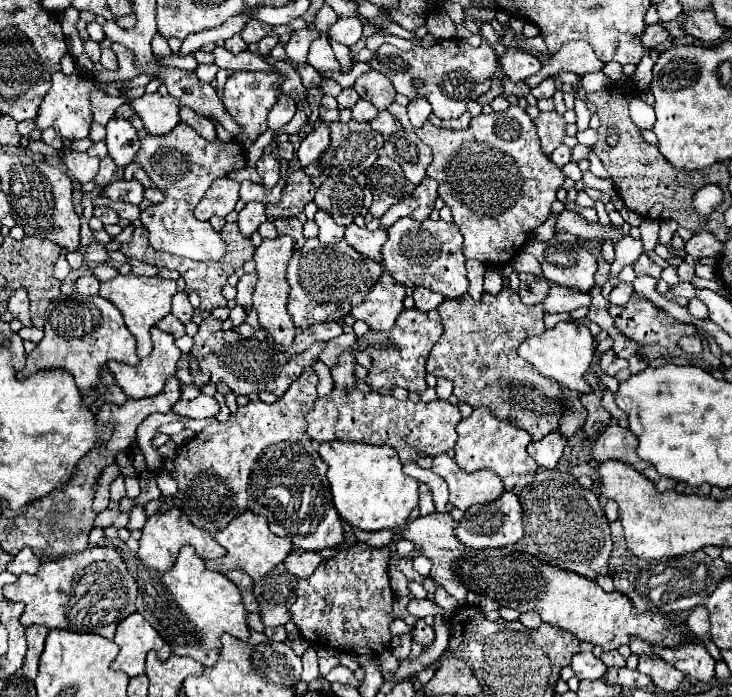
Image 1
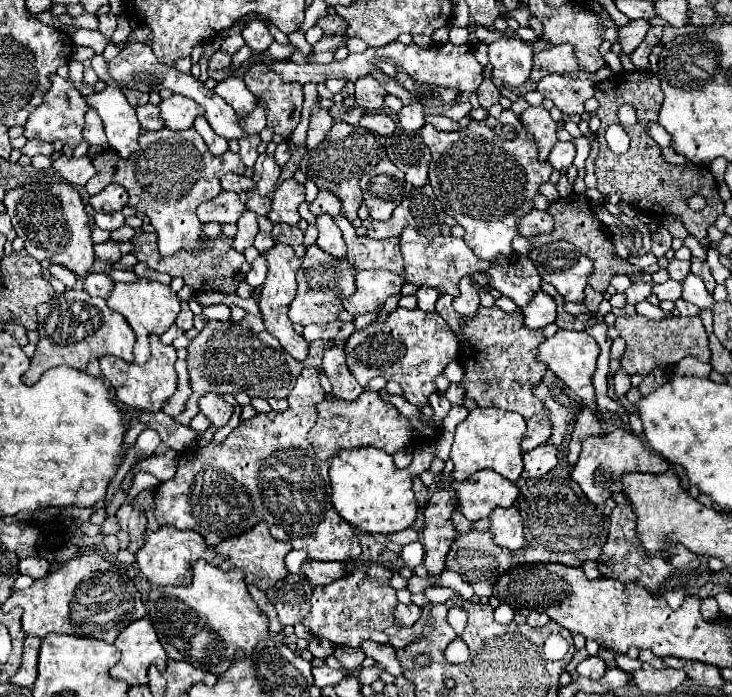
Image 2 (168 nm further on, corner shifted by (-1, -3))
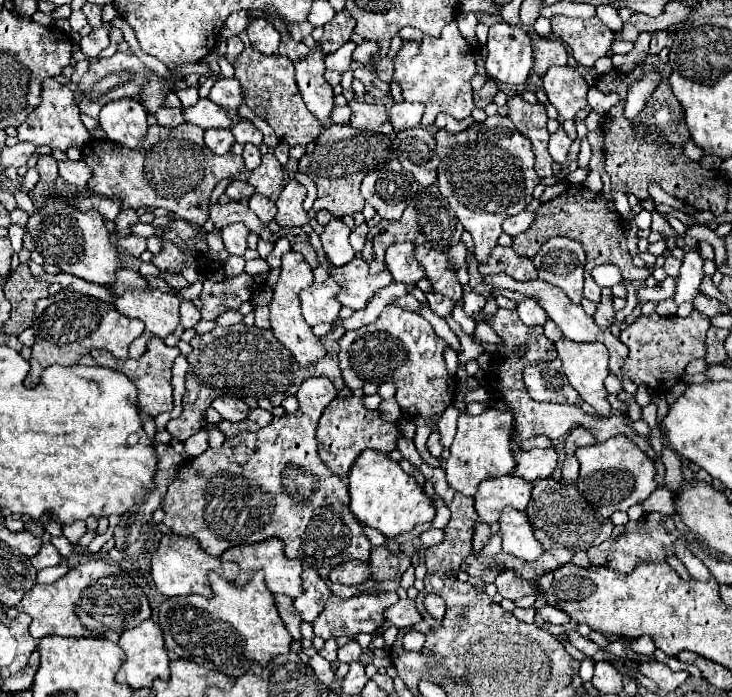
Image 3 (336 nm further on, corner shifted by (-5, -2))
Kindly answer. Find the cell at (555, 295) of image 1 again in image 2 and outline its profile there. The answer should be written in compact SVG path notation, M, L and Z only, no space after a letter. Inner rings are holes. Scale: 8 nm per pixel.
M538 291L526 309L522 309L522 315L528 329L544 329L548 323L556 321L556 303L550 295Z

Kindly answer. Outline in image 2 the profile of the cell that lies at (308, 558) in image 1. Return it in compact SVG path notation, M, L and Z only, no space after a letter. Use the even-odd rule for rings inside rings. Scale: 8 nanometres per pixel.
M306 561L302 573L312 585L328 585L342 579L342 575L346 575L346 569L338 561Z

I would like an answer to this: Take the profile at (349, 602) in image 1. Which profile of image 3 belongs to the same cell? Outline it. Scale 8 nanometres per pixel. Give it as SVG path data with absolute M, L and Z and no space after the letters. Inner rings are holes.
M362 592L356 594L352 598L340 598L336 594L332 594L322 610L322 614L312 622L314 624L314 634L328 640L328 638L340 638L340 636L348 636L352 640L356 640L358 634L366 632L366 634L374 634L382 622L384 622L384 610L392 604L396 604L400 598L396 592Z

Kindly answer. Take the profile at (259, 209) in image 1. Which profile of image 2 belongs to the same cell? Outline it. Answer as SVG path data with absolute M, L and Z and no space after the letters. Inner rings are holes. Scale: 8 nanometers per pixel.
M244 211L244 215L238 219L238 233L234 237L234 249L242 253L246 247L252 245L256 233L258 233L258 221L252 211Z

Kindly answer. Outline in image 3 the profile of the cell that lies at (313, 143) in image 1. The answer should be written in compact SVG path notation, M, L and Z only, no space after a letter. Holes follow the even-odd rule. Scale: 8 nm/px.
M320 46L312 48L310 56L296 64L296 84L308 110L318 118L322 128L330 126L330 114L334 108L332 86L324 80L324 52Z

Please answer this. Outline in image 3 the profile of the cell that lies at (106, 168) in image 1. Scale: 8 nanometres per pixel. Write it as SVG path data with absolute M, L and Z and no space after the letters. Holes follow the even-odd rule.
M184 122L176 128L162 128L158 124L150 126L144 140L134 150L118 146L110 140L88 140L82 146L82 160L94 172L88 188L100 196L120 198L122 208L162 208L174 214L174 218L204 226L214 186L222 180L236 178L246 170L246 166L244 158L232 152L224 156L214 154L204 144L202 134L202 128Z

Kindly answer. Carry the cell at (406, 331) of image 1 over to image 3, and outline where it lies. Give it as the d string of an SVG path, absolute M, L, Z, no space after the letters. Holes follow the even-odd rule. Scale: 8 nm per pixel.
M386 306L374 324L346 332L340 338L338 358L344 382L350 390L362 388L366 382L394 382L400 408L408 410L412 416L420 414L430 420L432 414L442 414L454 402L456 394L456 382L444 364L446 348L448 344L436 336L420 314L398 306Z

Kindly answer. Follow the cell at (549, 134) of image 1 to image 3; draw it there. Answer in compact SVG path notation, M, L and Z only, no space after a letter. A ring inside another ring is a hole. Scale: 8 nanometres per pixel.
M512 96L508 100L508 116L516 124L516 130L522 132L530 142L536 154L536 172L540 178L552 176L554 160L548 154L550 132L546 128L548 114L542 104L528 104L522 96Z

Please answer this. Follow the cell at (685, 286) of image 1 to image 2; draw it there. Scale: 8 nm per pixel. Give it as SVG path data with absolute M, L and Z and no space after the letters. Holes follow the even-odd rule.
M668 279L666 283L652 283L652 293L660 301L676 301L682 297L682 283Z

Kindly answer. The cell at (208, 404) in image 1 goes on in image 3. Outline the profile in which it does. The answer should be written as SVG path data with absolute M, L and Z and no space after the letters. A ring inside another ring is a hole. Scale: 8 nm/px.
M222 396L212 402L212 408L218 410L218 414L228 422L242 422L248 416L248 406L240 398Z

